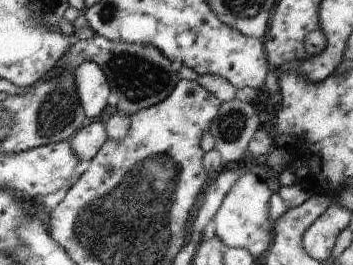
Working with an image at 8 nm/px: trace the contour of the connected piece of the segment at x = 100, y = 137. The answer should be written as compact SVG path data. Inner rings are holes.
M93 122L81 127L69 140L69 144L80 162L90 161L108 138L105 123Z

